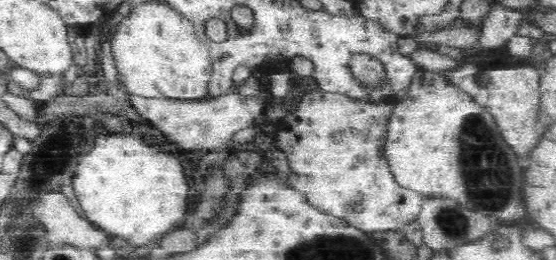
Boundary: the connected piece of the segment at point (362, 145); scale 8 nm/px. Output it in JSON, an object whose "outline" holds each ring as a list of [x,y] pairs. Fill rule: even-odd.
{"outline":[[[304,94],[298,107],[278,121],[281,127],[276,131],[273,149],[280,150],[288,164],[289,175],[283,179],[284,186],[302,194],[306,202],[319,212],[341,219],[345,224],[369,234],[401,229],[405,223],[416,220],[424,196],[402,187],[395,180],[385,156],[392,112],[392,105],[385,102],[372,103],[346,94]]]}

